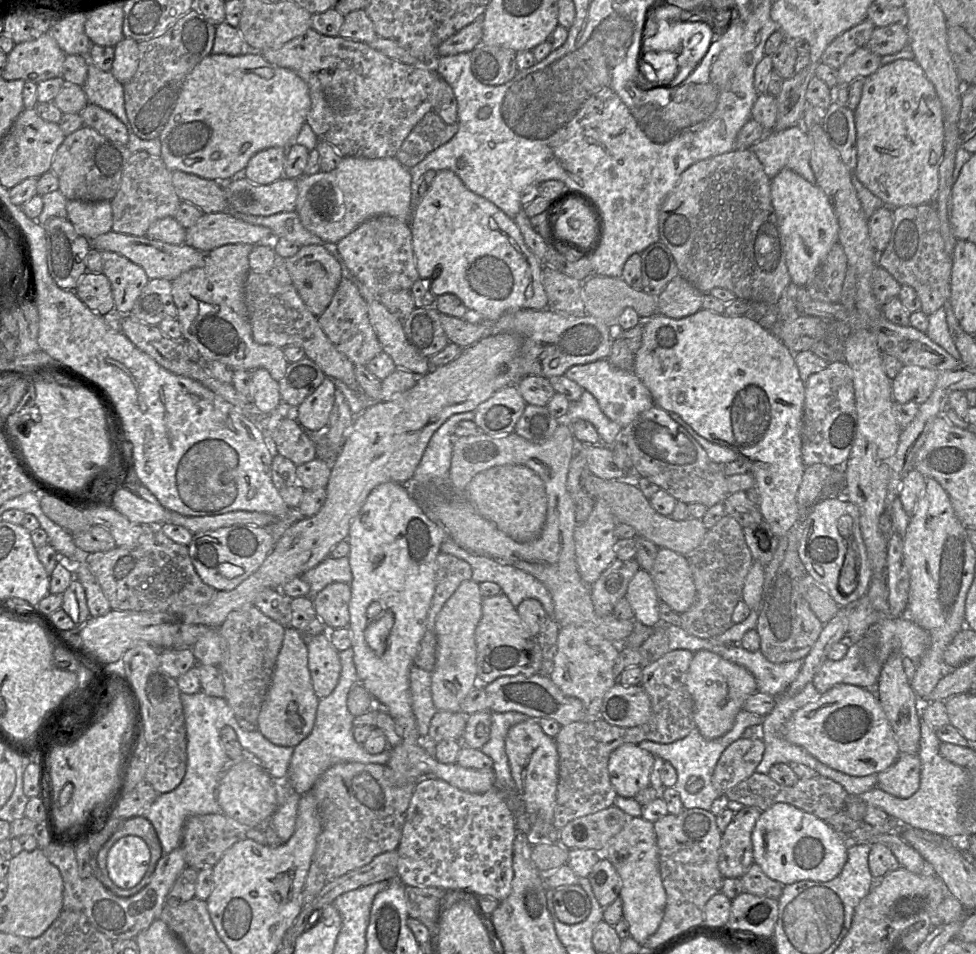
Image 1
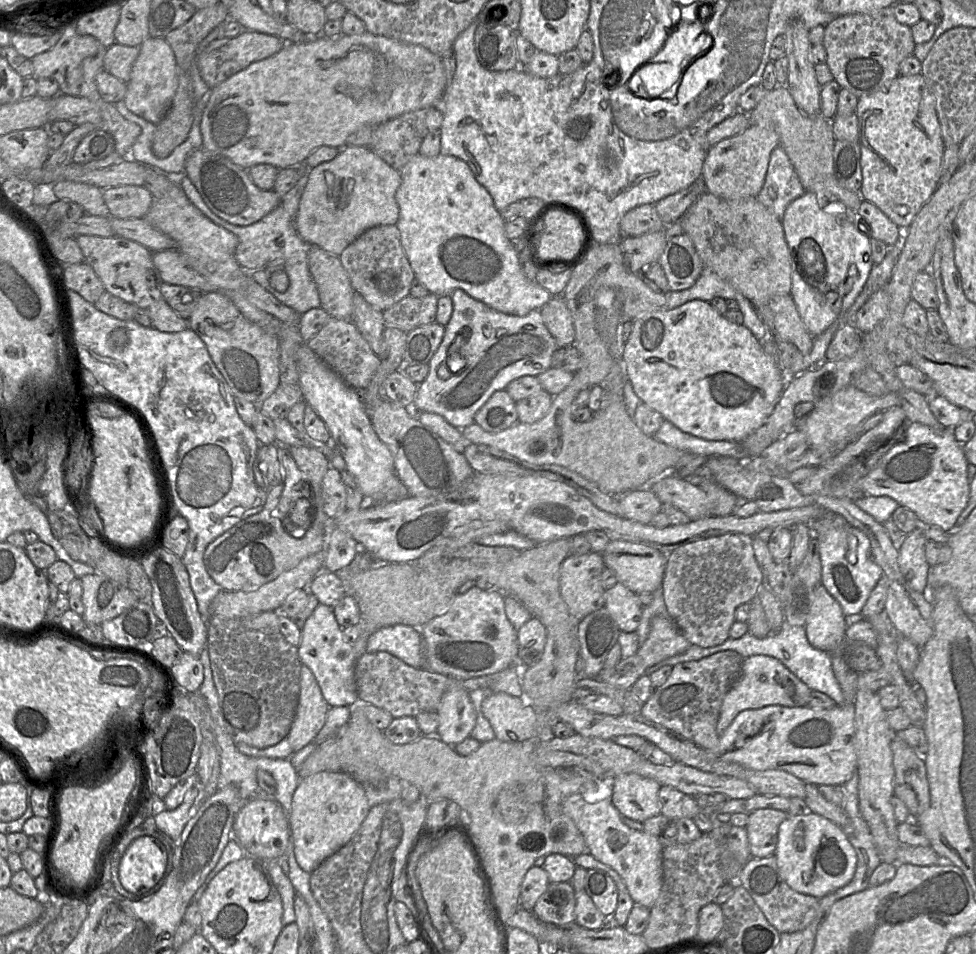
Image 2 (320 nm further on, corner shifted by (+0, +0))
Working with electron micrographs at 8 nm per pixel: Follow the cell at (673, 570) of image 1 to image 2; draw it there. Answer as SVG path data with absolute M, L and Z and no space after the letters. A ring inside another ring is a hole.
M611 539L601 553L605 567L611 569L618 582L632 592L652 593L662 585L667 564L667 555L640 542Z

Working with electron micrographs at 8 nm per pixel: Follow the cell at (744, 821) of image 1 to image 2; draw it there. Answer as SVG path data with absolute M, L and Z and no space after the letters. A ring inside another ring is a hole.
M770 808L758 809L748 814L747 831L751 858L766 858L774 855L778 828L789 816L788 813Z

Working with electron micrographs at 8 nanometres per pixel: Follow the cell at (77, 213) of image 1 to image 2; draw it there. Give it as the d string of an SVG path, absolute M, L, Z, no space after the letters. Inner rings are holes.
M61 180L54 184L53 192L58 199L70 200L79 204L86 214L92 216L108 215L103 191L94 185Z

